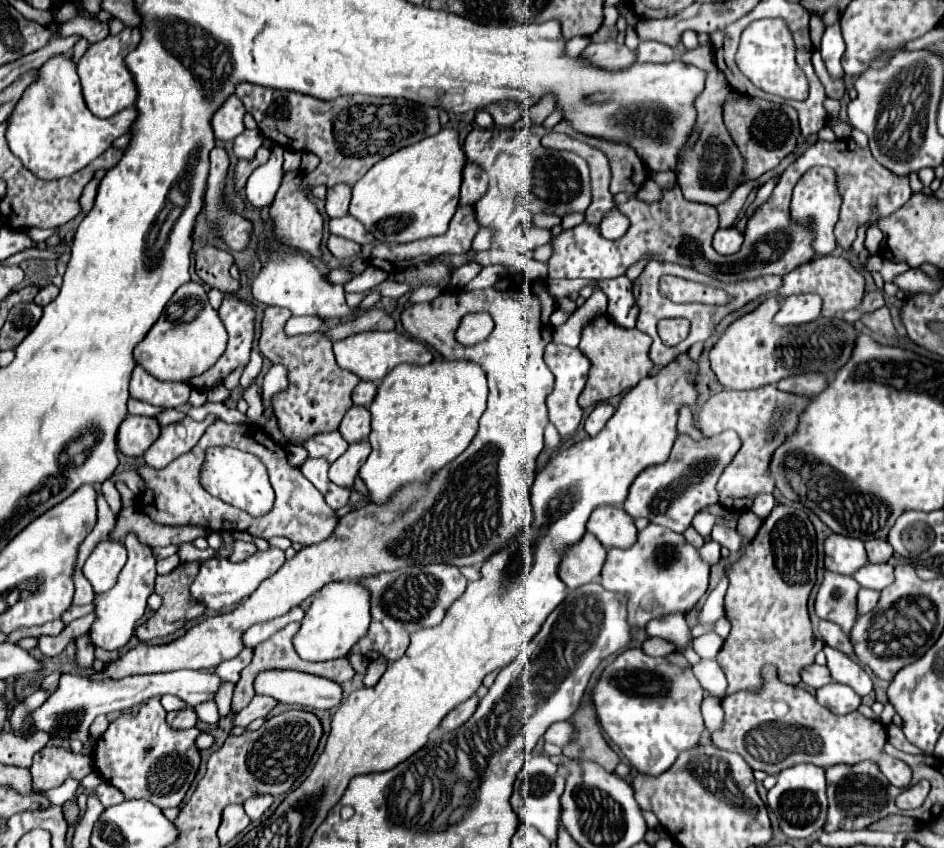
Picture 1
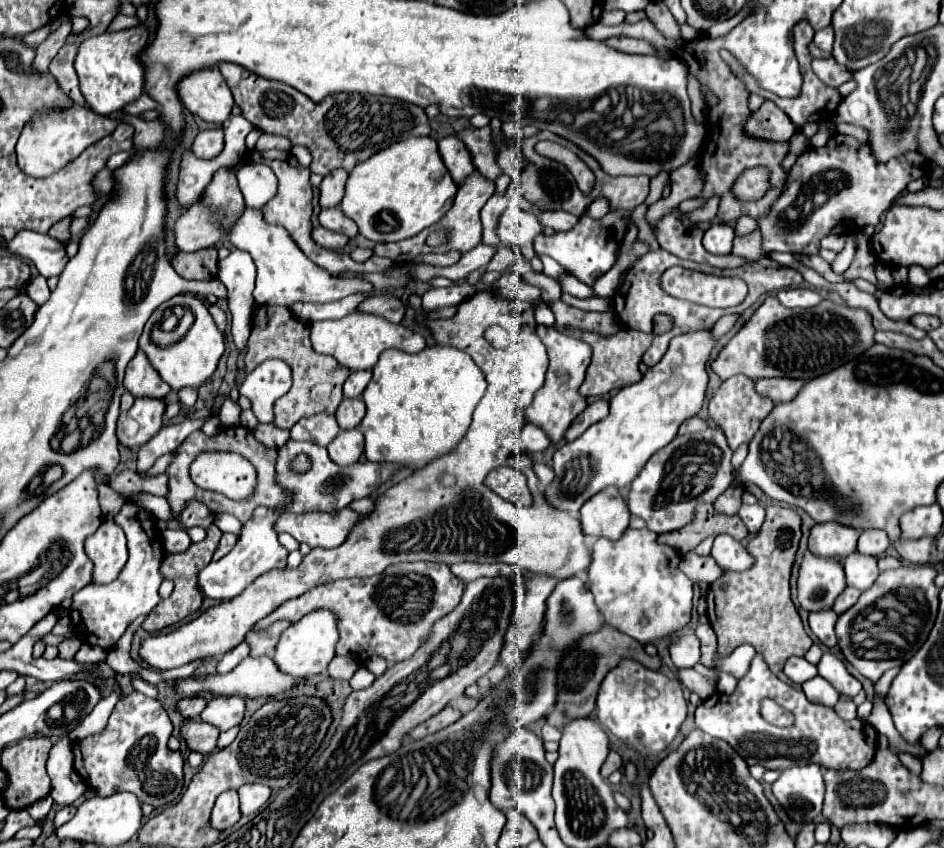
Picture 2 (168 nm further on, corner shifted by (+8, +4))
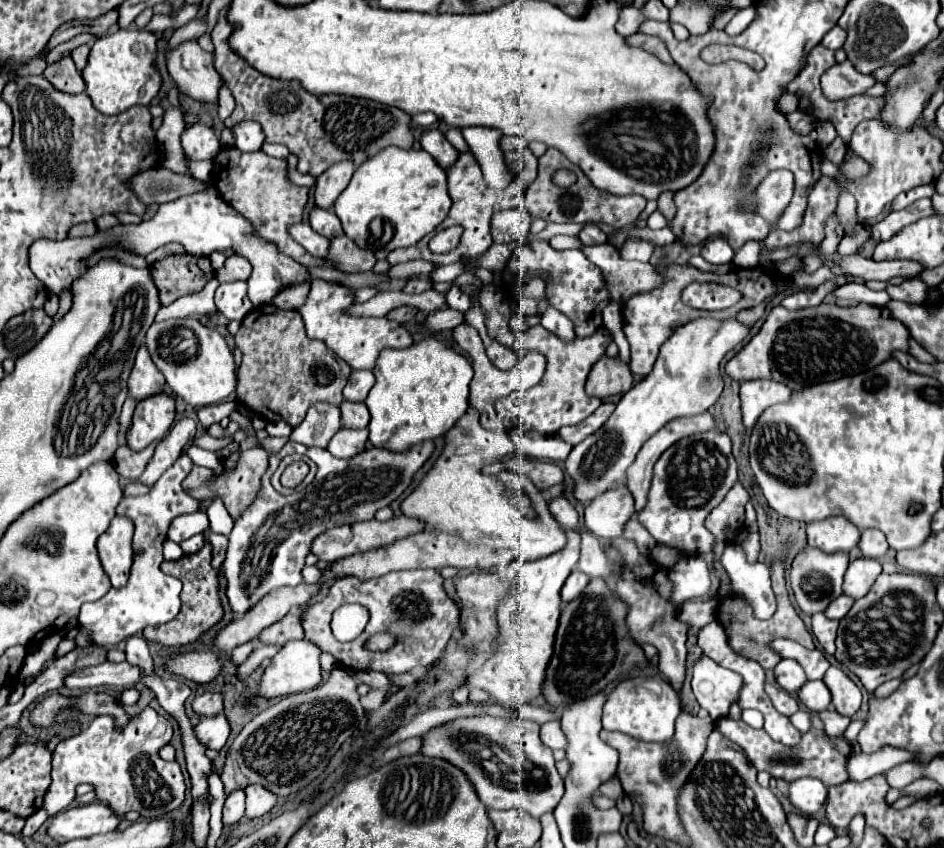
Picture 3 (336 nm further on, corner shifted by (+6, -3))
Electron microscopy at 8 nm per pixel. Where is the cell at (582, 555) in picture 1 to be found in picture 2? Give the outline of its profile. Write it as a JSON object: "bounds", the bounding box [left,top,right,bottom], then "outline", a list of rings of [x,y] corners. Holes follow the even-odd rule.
{"bounds":[141,293,591,671],"outline":[[[477,293],[459,303],[455,317],[431,321],[429,327],[439,345],[453,345],[465,351],[487,379],[487,391],[477,403],[469,431],[457,447],[387,489],[375,501],[375,511],[365,517],[357,529],[353,529],[341,547],[313,549],[297,569],[287,567],[265,573],[235,599],[209,607],[203,615],[173,633],[145,639],[141,645],[141,657],[153,669],[165,671],[187,665],[195,659],[221,657],[237,647],[253,625],[273,613],[281,603],[329,581],[345,577],[373,577],[387,565],[401,561],[435,561],[447,565],[459,561],[503,561],[557,579],[573,577],[589,567],[591,549],[585,543],[579,521],[567,511],[559,511],[549,505],[545,493],[537,487],[537,475],[531,469],[533,461],[521,453],[521,439],[517,437],[523,423],[519,419],[519,409],[529,405],[533,393],[543,385],[549,365],[547,349],[535,335],[533,305],[501,299],[491,293]],[[495,323],[507,329],[511,337],[509,349],[493,349],[493,345],[485,341],[485,325]],[[503,461],[527,477],[533,493],[533,507],[515,507],[511,501],[501,499],[483,485],[487,473],[493,469],[491,465],[503,465]],[[445,475],[455,479],[453,485],[441,483]]]}

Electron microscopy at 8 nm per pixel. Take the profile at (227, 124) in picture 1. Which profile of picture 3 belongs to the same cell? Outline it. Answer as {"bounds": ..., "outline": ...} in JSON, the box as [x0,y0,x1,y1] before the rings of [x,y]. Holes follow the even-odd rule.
{"bounds":[167,42,223,104],"outline":[[[185,42],[175,52],[167,52],[167,70],[181,94],[205,104],[219,102],[219,88],[223,86],[223,80],[213,68],[213,54],[205,52],[197,42]]]}

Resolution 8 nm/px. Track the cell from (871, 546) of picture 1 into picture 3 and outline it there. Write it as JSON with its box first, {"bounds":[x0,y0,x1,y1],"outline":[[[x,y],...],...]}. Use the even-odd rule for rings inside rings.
{"bounds":[859,530,887,558],"outline":[[[863,530],[861,532],[861,540],[859,540],[859,548],[863,552],[865,558],[883,558],[887,552],[887,540],[885,534],[881,530]]]}

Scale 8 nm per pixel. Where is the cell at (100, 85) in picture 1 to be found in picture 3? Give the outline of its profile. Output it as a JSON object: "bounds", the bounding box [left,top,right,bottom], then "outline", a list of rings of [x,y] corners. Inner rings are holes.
{"bounds":[81,30,161,116],"outline":[[[117,30],[115,34],[107,34],[107,36],[95,40],[95,44],[91,46],[91,52],[89,52],[87,66],[81,72],[85,86],[87,86],[85,92],[91,98],[95,110],[99,110],[105,116],[113,116],[135,104],[149,106],[161,88],[161,76],[155,68],[155,56],[157,56],[157,38],[155,38],[155,34],[151,34],[147,30]]]}

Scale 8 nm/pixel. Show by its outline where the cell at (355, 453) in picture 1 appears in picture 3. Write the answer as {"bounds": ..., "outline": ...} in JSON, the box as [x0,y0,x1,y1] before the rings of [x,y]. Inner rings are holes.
{"bounds":[327,428,367,458],"outline":[[[341,428],[335,438],[331,438],[327,450],[337,458],[351,458],[363,452],[367,446],[367,430],[347,430]]]}

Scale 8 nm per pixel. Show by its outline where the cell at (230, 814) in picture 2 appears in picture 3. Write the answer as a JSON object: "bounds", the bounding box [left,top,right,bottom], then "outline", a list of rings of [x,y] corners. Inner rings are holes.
{"bounds":[223,790,245,826],"outline":[[[235,790],[225,800],[225,806],[223,806],[223,824],[225,826],[237,824],[243,818],[243,812],[245,812],[245,792],[243,790]]]}

